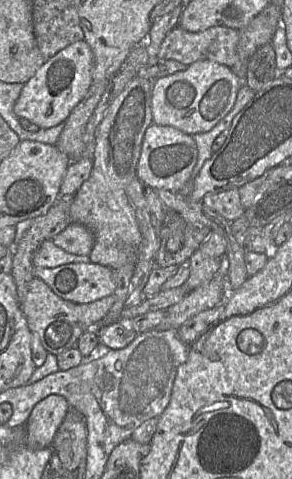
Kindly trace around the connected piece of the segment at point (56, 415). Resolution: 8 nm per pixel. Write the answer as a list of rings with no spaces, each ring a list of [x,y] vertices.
[[[58,394],[49,395],[38,402],[25,424],[26,446],[32,450],[51,447],[59,426],[69,409],[68,401]]]

